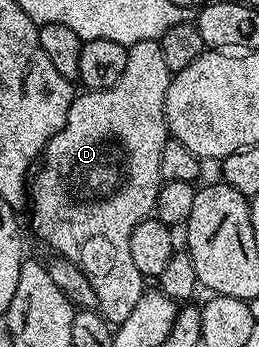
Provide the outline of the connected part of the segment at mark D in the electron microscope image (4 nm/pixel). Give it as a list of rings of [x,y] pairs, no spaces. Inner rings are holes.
[[[157,39],[136,41],[128,49],[124,74],[112,89],[83,90],[75,94],[60,133],[52,137],[43,151],[28,187],[32,207],[34,203],[30,223],[35,233],[54,253],[77,263],[92,289],[96,289],[97,310],[111,325],[122,323],[124,317],[136,309],[136,301],[140,301],[144,290],[144,276],[132,261],[128,241],[132,229],[136,229],[140,221],[151,218],[158,191],[164,182],[160,173],[160,156],[164,154],[168,138],[166,94],[171,78],[172,72],[168,65],[164,65],[161,42]]]

